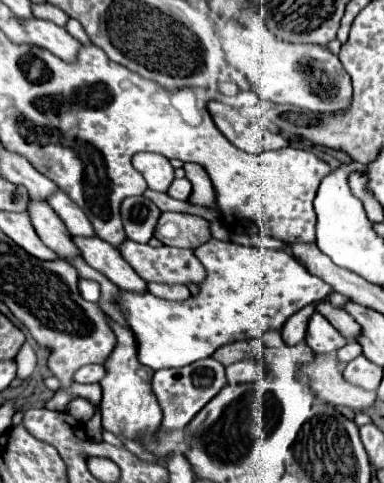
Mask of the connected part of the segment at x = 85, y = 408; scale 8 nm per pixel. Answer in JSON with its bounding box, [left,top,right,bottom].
[67,399,95,423]

